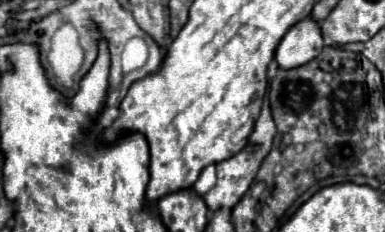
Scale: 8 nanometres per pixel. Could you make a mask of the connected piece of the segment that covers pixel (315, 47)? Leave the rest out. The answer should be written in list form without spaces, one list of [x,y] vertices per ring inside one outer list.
[[[306,17],[298,21],[280,41],[276,49],[276,61],[282,69],[300,67],[320,55],[324,43],[318,21]]]

